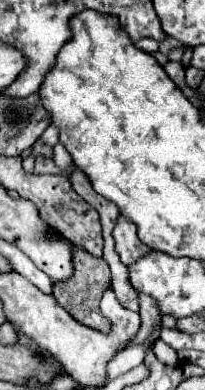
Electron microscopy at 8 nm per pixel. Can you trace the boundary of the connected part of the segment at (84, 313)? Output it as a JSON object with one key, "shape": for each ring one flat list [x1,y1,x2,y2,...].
{"shape":[[71,243,71,251,73,251,73,277,67,279,67,281,61,281,61,283,53,283,53,297,79,323,83,323,83,325,87,325,87,327,91,327,95,331,109,333,111,323,99,311,99,301,101,301,105,285,111,281,111,271,109,271,109,267,107,267,107,263,103,259,93,257,83,247,77,247,77,245]]}

